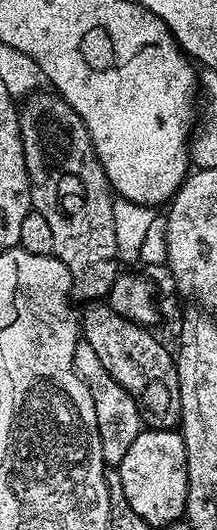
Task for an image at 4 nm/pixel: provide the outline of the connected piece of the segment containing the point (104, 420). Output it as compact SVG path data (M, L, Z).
M82 341L75 347L75 372L85 381L89 397L93 397L93 410L97 412L97 433L101 437L101 457L104 464L111 469L118 468L119 463L125 461L125 453L129 453L129 445L133 445L140 431L144 430L140 406L121 384L113 381L103 358Z

